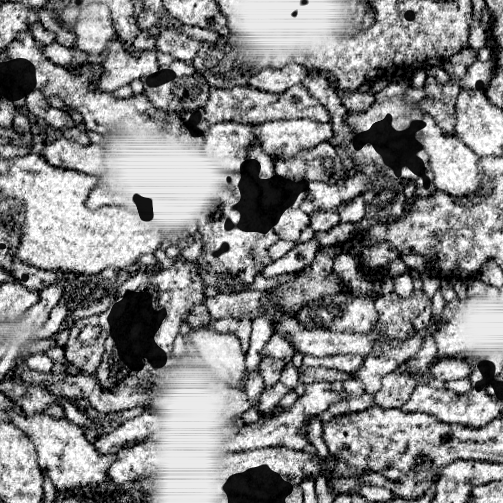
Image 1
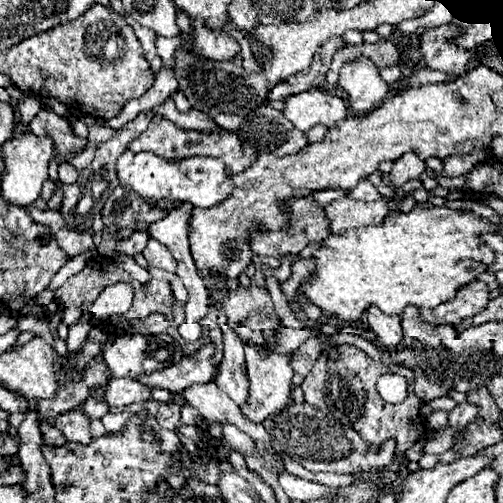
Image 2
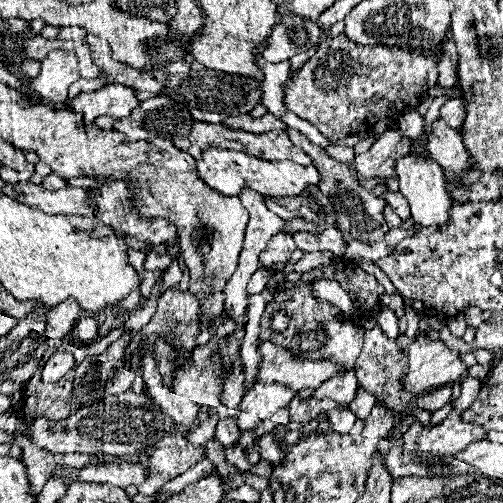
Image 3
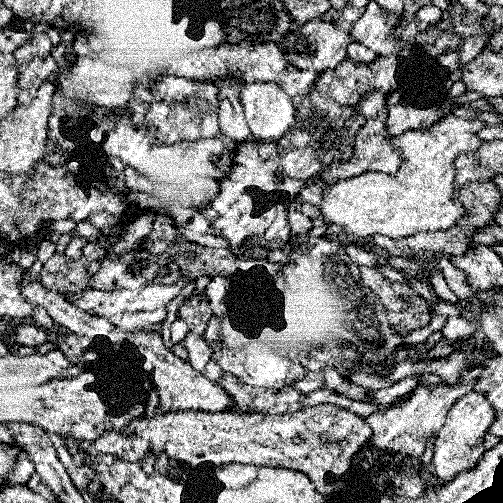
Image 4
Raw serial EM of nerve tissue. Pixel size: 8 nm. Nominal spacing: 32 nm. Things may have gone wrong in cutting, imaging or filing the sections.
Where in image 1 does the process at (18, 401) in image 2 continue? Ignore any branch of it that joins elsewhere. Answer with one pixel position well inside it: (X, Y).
(453, 369)

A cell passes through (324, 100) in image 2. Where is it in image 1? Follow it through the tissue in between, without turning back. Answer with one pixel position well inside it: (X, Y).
(117, 68)

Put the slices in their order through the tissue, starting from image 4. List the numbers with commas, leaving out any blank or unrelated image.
4, 1, 3, 2

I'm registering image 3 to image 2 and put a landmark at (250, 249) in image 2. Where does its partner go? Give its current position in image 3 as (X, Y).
(182, 235)

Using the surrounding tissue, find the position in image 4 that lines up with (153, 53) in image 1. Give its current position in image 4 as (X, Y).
(336, 12)

